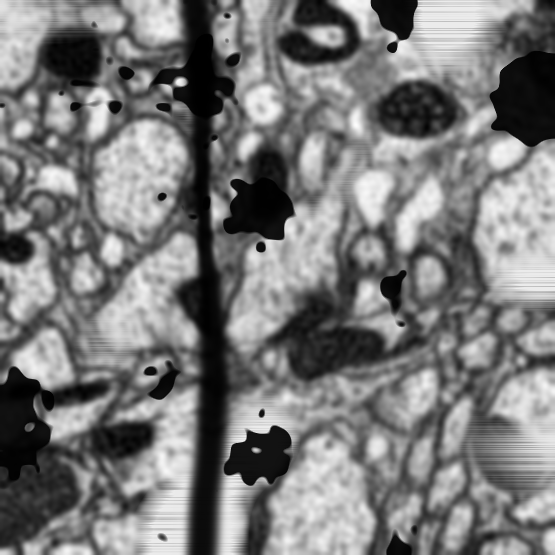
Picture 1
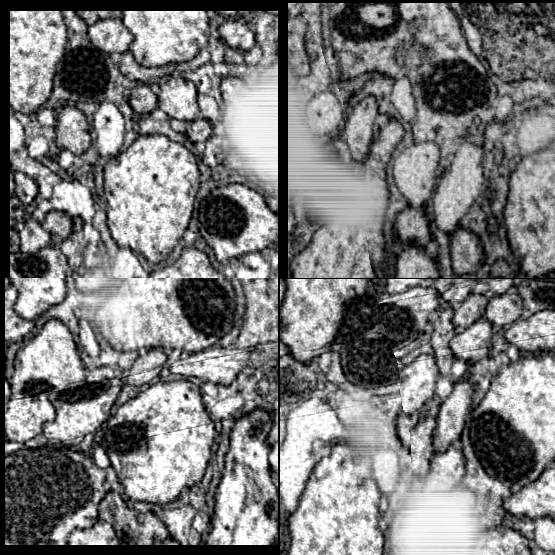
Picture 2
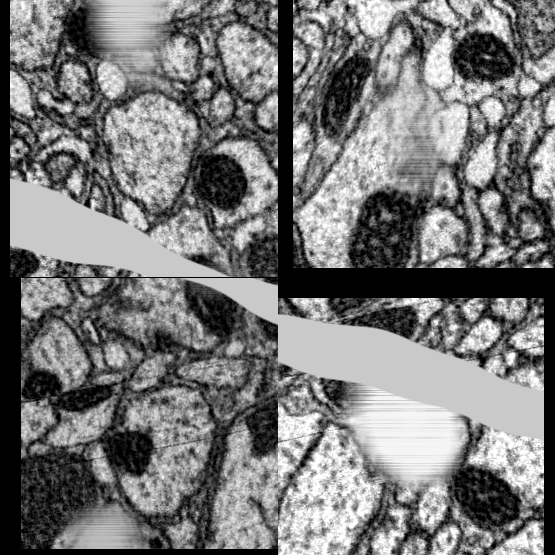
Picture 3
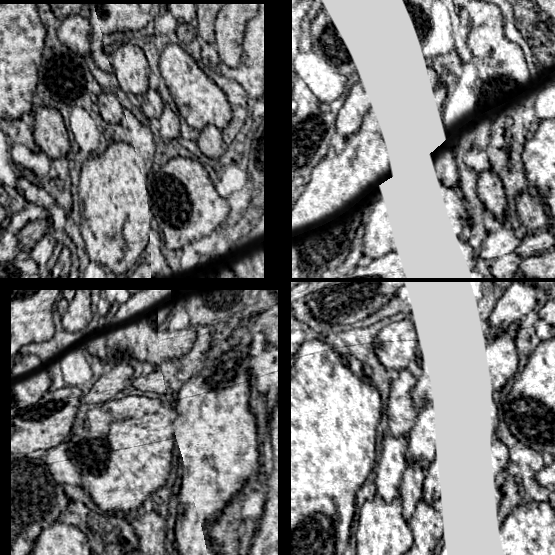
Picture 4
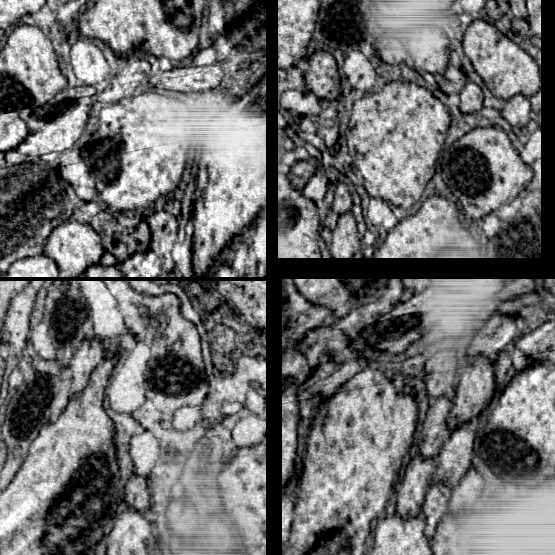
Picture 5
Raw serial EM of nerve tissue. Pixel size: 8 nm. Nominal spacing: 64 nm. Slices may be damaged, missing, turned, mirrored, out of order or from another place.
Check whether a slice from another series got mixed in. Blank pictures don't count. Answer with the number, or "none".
none

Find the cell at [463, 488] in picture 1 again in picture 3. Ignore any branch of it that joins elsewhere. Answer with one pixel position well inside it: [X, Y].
[434, 502]

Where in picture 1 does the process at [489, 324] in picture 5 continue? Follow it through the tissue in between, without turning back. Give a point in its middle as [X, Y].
[477, 355]

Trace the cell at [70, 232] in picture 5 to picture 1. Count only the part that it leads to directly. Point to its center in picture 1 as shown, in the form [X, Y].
[119, 539]

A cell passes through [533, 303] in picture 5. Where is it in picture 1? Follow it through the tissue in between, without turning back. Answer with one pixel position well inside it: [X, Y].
[510, 321]

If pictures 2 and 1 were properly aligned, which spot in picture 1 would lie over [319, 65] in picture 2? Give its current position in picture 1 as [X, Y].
[255, 56]

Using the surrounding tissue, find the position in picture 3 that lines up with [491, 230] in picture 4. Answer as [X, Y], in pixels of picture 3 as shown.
[491, 239]

